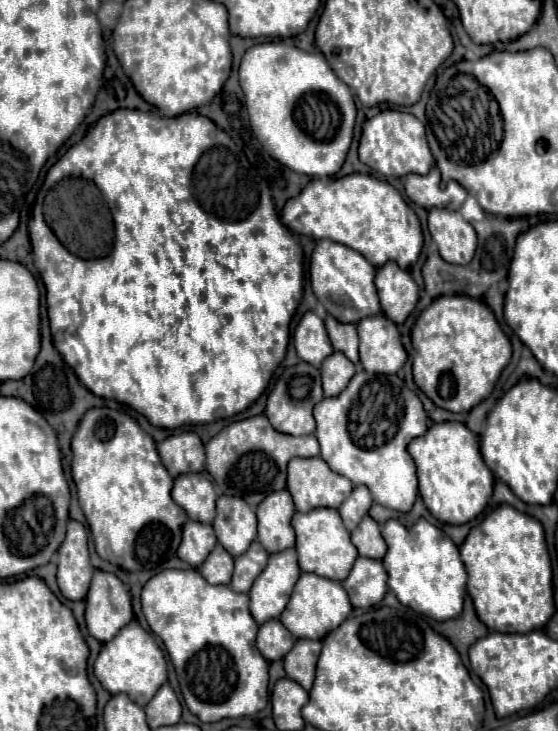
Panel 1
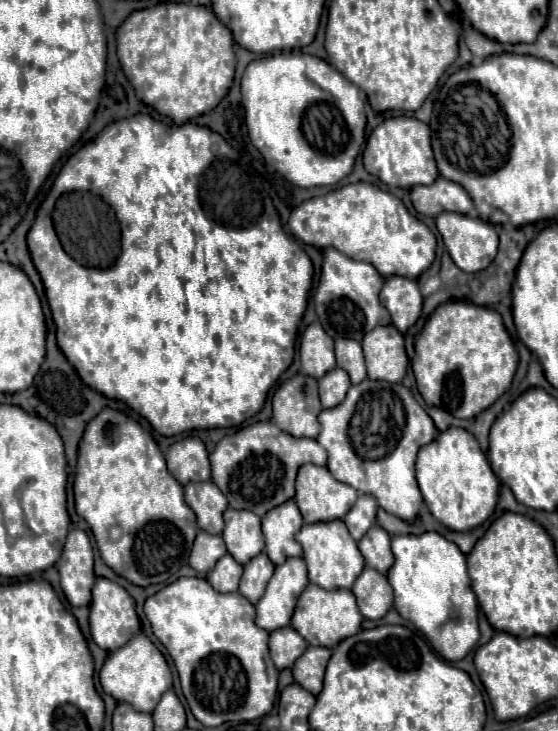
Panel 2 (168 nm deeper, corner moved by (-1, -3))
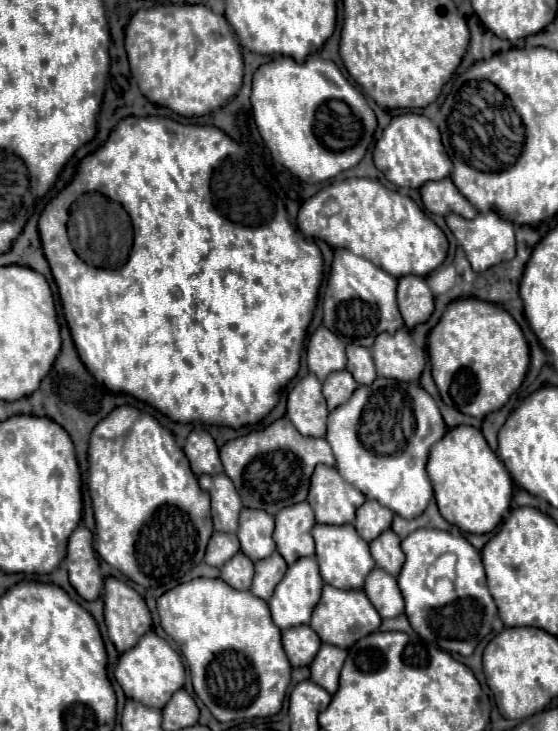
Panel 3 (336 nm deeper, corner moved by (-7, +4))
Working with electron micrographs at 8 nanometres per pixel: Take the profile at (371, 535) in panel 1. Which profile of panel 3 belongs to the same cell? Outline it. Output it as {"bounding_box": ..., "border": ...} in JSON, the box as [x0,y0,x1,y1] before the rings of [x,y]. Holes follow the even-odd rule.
{"bounding_box":[369,529,405,575],"border":[[[387,529],[377,539],[369,543],[371,555],[377,563],[377,567],[389,571],[391,575],[397,575],[401,571],[401,563],[405,563],[405,555],[401,555],[401,539],[395,535],[395,531]]]}

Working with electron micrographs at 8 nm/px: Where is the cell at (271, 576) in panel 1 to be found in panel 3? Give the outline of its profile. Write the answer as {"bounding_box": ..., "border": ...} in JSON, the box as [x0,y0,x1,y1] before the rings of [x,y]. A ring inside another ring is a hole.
{"bounding_box":[269,557,323,631],"border":[[[301,557],[297,559],[293,565],[287,567],[287,573],[283,575],[283,579],[277,583],[271,599],[269,599],[269,609],[271,609],[271,617],[273,623],[285,631],[289,627],[295,625],[303,625],[309,623],[309,615],[317,603],[317,599],[321,597],[321,587],[323,587],[323,579],[317,571],[317,559],[313,557]]]}

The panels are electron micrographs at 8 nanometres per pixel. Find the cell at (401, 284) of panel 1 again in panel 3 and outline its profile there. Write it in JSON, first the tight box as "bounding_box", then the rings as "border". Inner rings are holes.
{"bounding_box":[397,275,433,329],"border":[[[403,275],[397,285],[397,303],[407,329],[429,319],[433,313],[433,293],[423,277]]]}

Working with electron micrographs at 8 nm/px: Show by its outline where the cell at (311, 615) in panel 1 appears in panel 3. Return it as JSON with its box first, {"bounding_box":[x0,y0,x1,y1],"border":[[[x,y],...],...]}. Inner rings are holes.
{"bounding_box":[309,585,381,649],"border":[[[323,585],[323,593],[321,593],[319,603],[313,609],[309,627],[319,635],[319,639],[323,643],[331,643],[335,647],[347,649],[357,639],[373,633],[379,627],[379,623],[381,623],[381,617],[377,615],[377,611],[373,611],[373,605],[369,603],[363,589],[343,591],[343,589],[331,587],[331,585]]]}

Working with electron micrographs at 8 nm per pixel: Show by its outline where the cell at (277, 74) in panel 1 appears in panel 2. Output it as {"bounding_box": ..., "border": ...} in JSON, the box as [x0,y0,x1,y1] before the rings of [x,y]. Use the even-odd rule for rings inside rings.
{"bounding_box":[243,52,365,188],"border":[[[281,52],[253,60],[243,74],[245,124],[265,164],[301,188],[343,180],[365,142],[365,106],[359,88],[331,64],[301,52]]]}

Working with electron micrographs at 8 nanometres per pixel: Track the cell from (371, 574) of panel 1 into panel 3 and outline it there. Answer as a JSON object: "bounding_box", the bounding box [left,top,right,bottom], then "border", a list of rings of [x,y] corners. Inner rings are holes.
{"bounding_box":[363,567,403,617],"border":[[[375,567],[363,585],[363,591],[367,593],[371,605],[377,609],[377,613],[385,617],[397,617],[403,613],[403,599],[397,587],[397,581],[391,573]]]}

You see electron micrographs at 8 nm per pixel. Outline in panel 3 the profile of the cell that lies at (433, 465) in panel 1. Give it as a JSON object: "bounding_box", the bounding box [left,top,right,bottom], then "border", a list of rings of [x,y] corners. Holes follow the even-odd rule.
{"bounding_box":[427,425,513,533],"border":[[[457,425],[437,441],[427,459],[427,475],[431,479],[435,501],[441,515],[467,533],[489,533],[503,519],[511,505],[513,481],[505,471],[501,459],[489,449],[479,429],[471,425]]]}

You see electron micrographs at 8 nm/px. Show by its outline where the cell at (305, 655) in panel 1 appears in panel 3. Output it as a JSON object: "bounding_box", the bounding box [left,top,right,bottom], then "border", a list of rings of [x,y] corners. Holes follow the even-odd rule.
{"bounding_box":[309,643,347,695],"border":[[[323,643],[321,649],[317,651],[315,659],[309,665],[311,671],[311,681],[315,681],[317,685],[321,685],[325,691],[329,691],[331,695],[337,691],[337,679],[339,679],[339,671],[343,667],[347,651],[329,643]]]}

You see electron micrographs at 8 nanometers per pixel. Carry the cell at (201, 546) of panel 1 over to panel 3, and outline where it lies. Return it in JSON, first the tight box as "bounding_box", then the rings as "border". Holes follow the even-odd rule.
{"bounding_box":[205,533,239,567],"border":[[[213,533],[205,551],[205,563],[213,567],[221,567],[225,561],[229,561],[239,551],[237,535],[233,533]]]}

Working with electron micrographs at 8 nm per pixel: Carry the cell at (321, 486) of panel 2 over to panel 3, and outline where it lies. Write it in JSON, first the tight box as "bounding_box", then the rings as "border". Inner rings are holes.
{"bounding_box":[307,465,365,525],"border":[[[317,465],[311,477],[307,501],[315,513],[317,523],[341,525],[353,521],[353,515],[365,501],[365,495],[347,483],[335,467]]]}

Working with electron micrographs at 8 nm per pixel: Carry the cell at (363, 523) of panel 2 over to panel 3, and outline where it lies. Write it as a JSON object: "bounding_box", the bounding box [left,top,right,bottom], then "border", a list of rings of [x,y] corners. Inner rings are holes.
{"bounding_box":[355,499,393,541],"border":[[[365,499],[365,503],[355,513],[355,527],[357,533],[365,541],[373,541],[381,531],[391,527],[393,511],[381,505],[377,499]]]}

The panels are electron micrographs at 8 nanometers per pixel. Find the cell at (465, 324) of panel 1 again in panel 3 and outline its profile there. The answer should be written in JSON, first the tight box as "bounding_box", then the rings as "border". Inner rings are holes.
{"bounding_box":[427,297,529,419],"border":[[[475,297],[451,301],[445,313],[441,315],[439,323],[431,329],[427,345],[429,345],[429,361],[433,353],[433,381],[441,393],[443,403],[477,419],[483,419],[491,411],[503,407],[511,397],[511,393],[519,389],[519,385],[523,383],[523,377],[529,367],[529,347],[515,319],[503,307],[479,301]]]}

